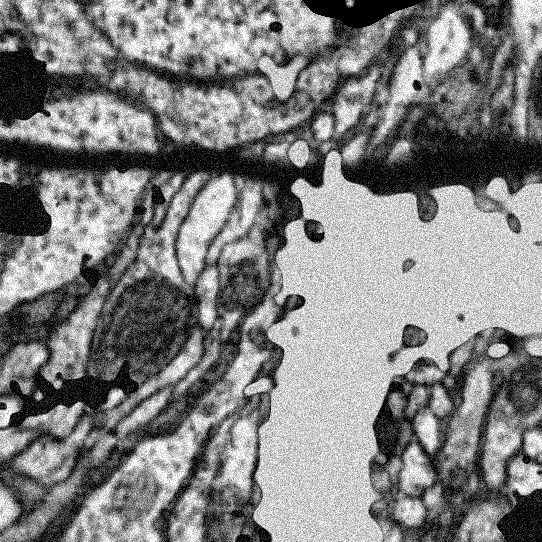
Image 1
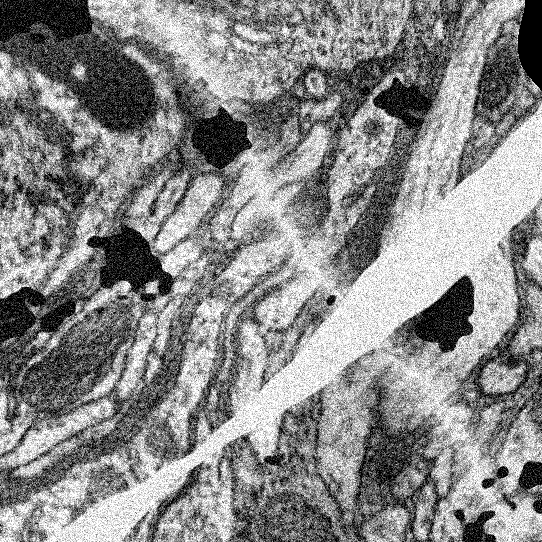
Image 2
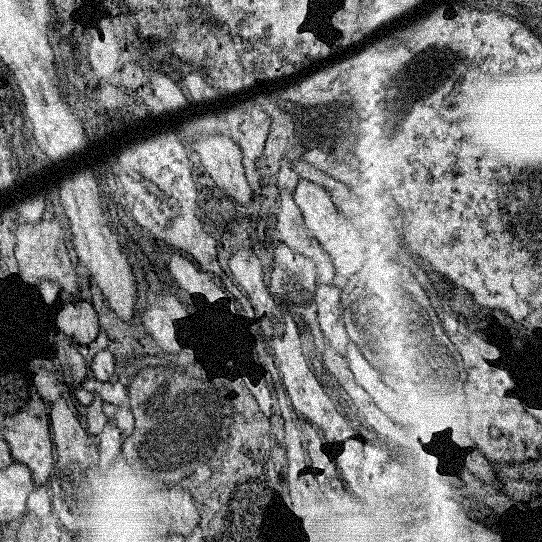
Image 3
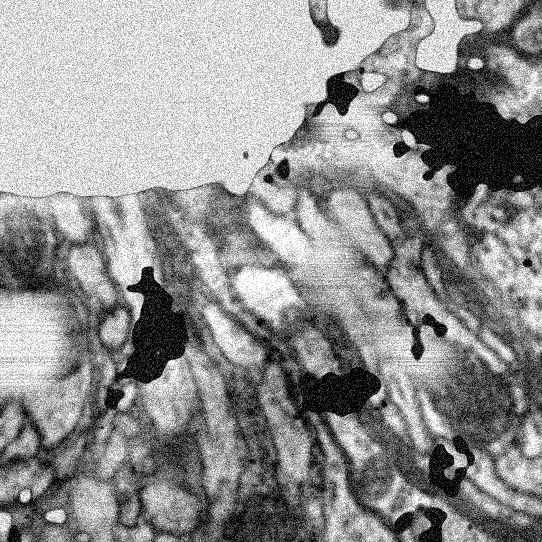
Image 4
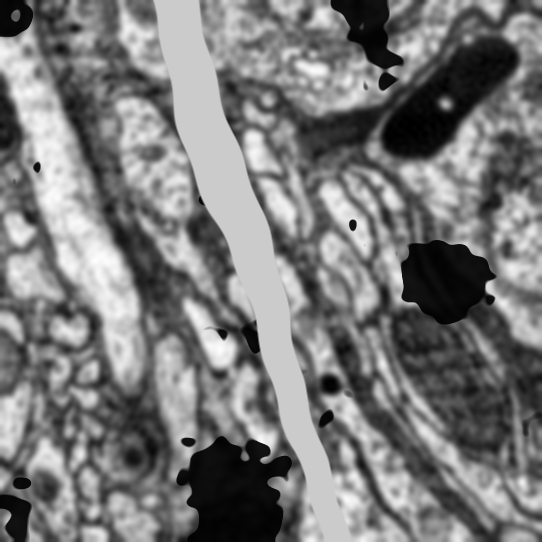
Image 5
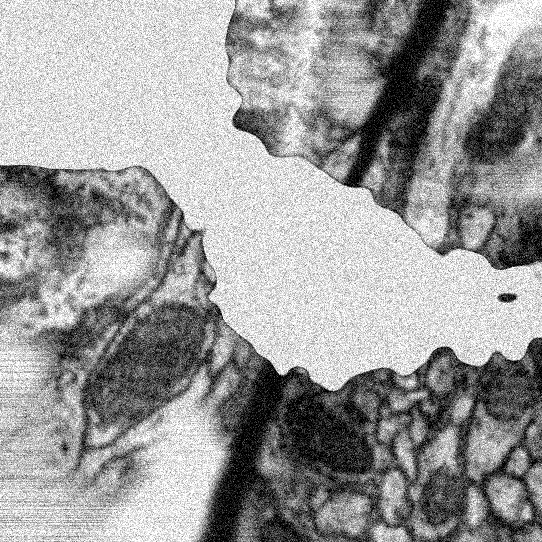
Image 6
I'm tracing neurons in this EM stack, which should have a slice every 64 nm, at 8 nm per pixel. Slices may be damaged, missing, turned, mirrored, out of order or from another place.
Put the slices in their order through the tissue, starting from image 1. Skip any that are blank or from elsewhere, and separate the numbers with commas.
1, 3, 6, 5, 2, 4

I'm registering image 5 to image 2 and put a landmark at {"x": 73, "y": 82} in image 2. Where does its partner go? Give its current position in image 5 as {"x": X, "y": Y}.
{"x": 454, "y": 113}

